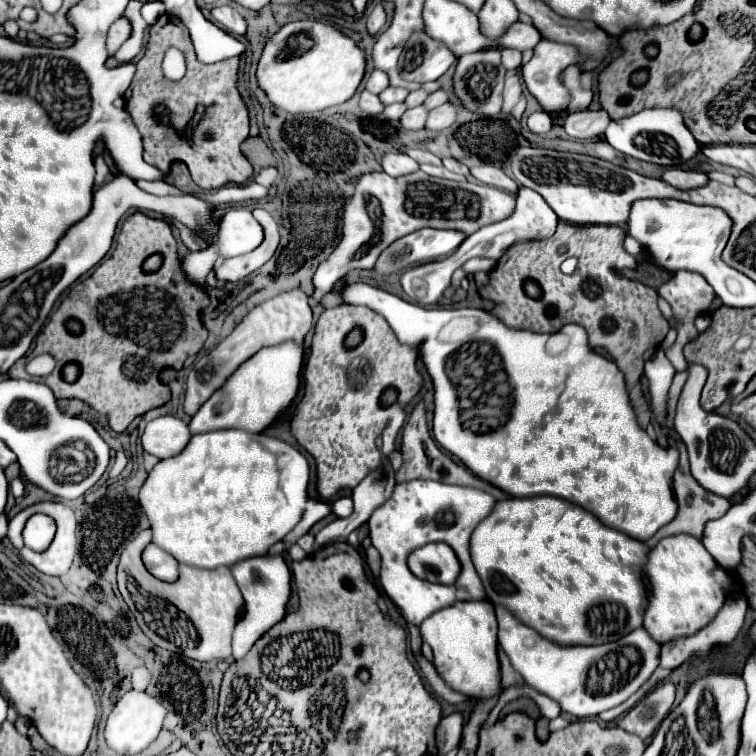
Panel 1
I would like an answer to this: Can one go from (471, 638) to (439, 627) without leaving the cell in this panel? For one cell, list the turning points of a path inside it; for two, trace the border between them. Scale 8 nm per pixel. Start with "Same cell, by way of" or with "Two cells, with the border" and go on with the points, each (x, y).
Same cell, by way of (455, 634)

